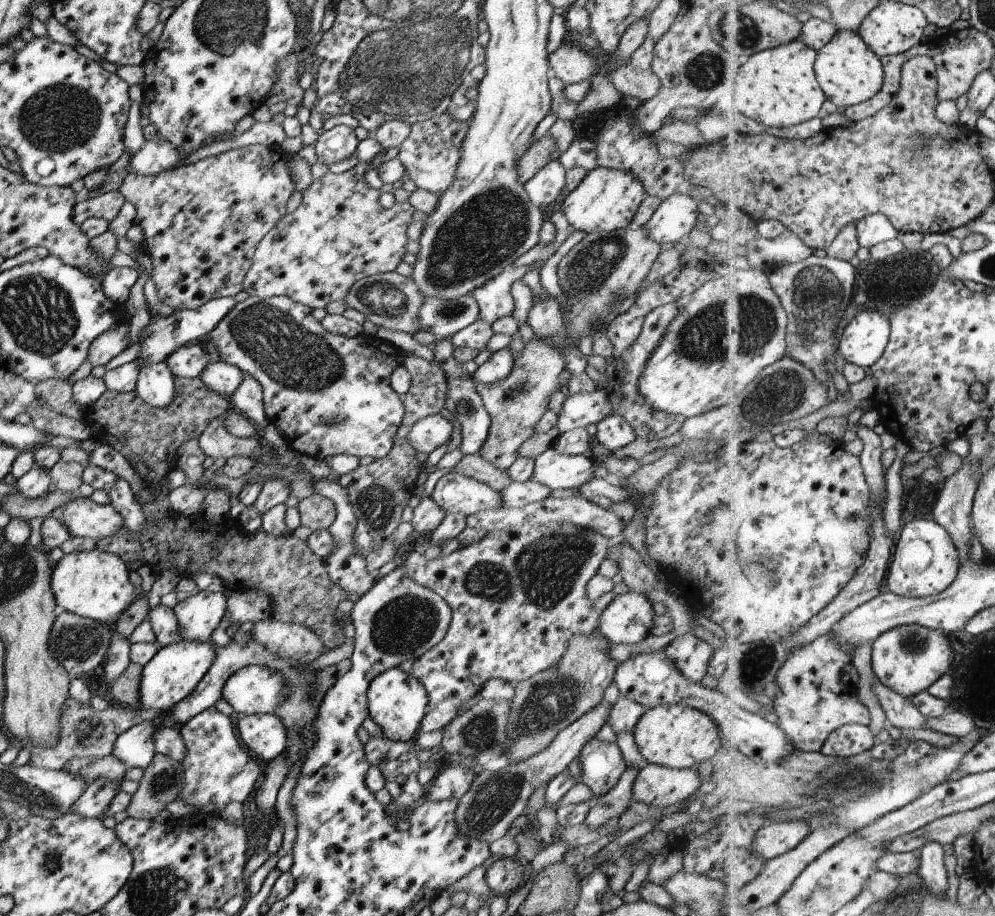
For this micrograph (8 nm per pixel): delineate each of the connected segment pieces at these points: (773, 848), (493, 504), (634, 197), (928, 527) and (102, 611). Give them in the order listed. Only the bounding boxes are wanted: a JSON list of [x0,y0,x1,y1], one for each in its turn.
[[754,821,810,862],[430,471,505,515],[559,167,645,236],[886,518,962,597],[50,548,136,628]]

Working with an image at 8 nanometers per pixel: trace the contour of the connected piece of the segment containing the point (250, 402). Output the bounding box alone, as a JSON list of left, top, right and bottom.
[229,373,269,434]

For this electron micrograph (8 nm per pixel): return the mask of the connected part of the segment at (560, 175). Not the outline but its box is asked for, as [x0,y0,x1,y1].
[523,159,564,206]

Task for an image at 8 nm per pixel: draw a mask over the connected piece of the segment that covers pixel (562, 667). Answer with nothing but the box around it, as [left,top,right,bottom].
[502,620,616,765]

